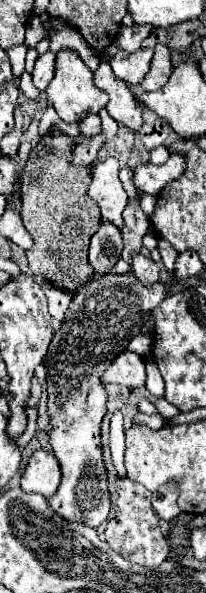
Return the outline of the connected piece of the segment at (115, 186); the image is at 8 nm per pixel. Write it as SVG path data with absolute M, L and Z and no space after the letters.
M109 157L93 165L93 181L87 195L101 207L101 217L119 229L123 227L123 209L127 205L127 193L119 181L119 161Z

